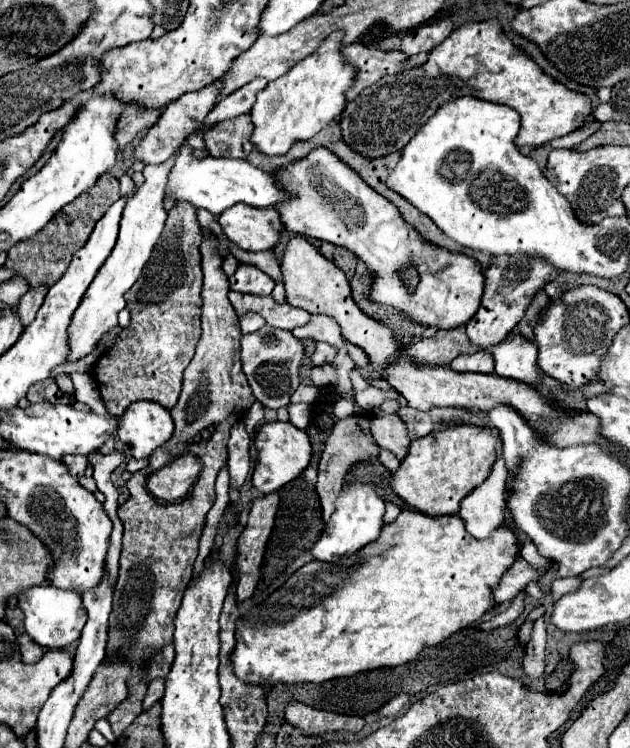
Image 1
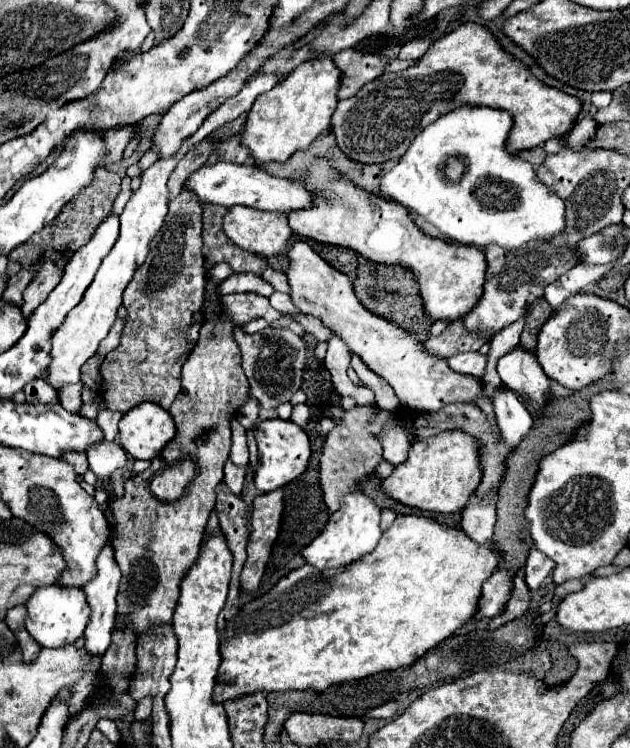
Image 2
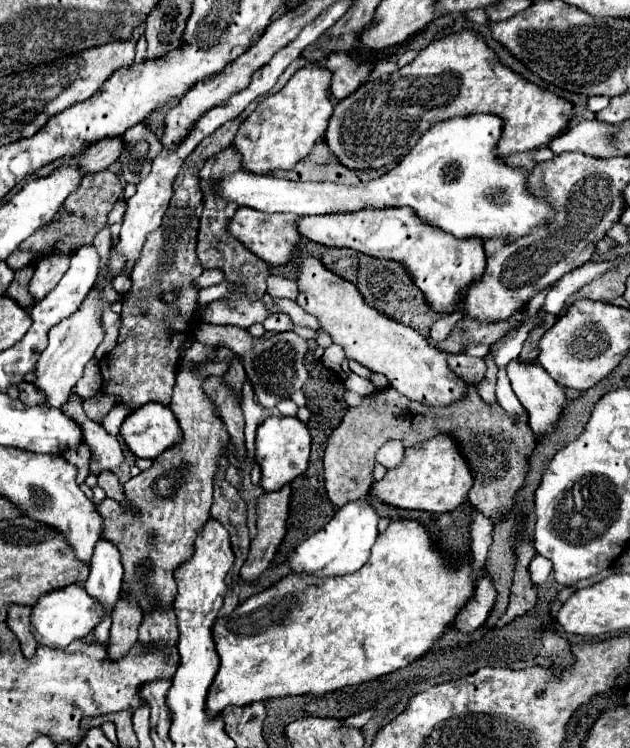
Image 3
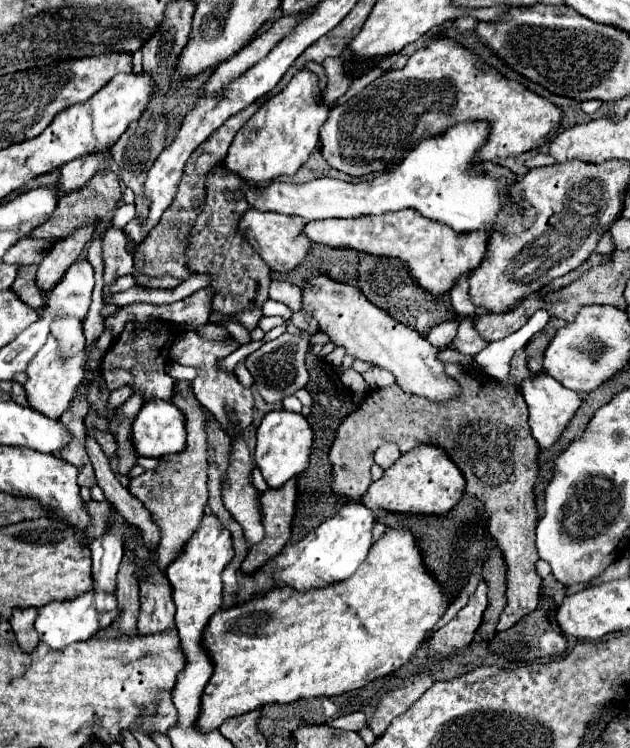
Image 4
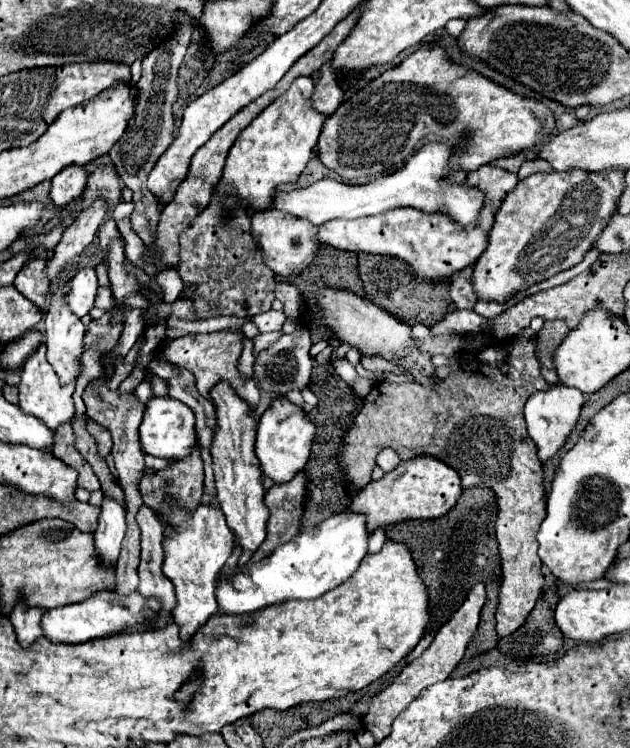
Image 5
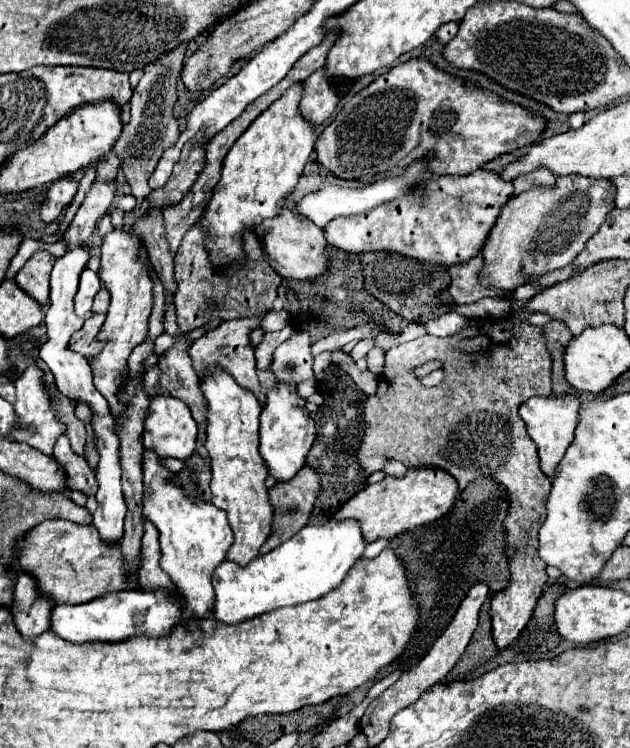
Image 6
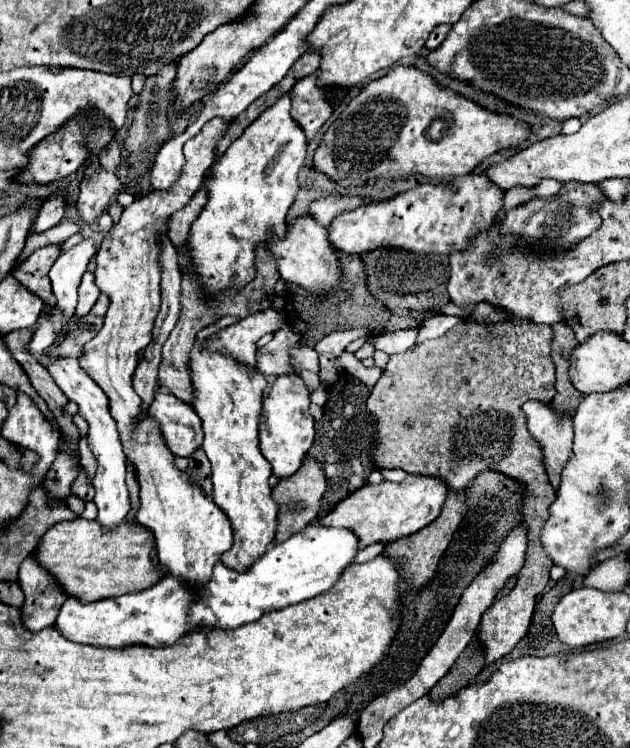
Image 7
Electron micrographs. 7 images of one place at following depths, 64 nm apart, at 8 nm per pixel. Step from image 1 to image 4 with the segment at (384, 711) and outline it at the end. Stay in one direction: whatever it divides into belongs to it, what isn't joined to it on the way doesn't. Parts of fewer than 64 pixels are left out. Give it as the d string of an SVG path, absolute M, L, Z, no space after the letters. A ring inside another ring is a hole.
M357 711L340 716L328 724L334 728L359 732L362 728L367 726L367 718L363 712Z

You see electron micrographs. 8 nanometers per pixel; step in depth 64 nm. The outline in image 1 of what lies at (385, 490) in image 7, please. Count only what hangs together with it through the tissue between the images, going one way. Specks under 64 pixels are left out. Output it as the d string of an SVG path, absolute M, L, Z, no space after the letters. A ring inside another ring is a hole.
M452 426L442 432L416 438L410 444L408 456L390 480L392 490L416 510L430 516L456 514L460 502L480 486L496 462L496 446L500 444L498 430L488 426Z

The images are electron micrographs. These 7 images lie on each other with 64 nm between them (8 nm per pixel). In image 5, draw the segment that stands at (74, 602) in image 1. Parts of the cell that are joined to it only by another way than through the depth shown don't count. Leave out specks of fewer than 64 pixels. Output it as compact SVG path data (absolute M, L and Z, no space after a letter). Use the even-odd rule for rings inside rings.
M104 590L104 592L96 592L96 596L80 604L68 604L68 606L58 606L48 610L42 618L42 630L44 636L52 642L82 644L88 640L122 634L130 628L146 628L146 624L152 624L158 618L160 608L162 604L156 598L144 598L138 592L120 596L114 590Z

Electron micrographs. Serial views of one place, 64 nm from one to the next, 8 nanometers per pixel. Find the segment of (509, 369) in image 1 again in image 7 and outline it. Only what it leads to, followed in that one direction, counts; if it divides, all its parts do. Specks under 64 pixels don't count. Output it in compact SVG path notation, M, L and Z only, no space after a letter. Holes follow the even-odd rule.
M536 400L524 404L524 412L528 416L528 428L532 436L540 442L546 456L546 472L554 490L560 486L560 476L564 464L568 464L572 456L572 418L562 420L552 406L544 406Z

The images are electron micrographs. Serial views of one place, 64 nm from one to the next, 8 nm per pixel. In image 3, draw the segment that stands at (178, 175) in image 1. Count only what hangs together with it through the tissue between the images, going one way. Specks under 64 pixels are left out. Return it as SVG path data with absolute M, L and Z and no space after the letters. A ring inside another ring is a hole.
M492 114L450 118L424 132L398 166L368 184L348 186L336 182L290 182L240 170L218 182L218 194L224 200L234 200L260 212L292 212L298 216L408 206L422 220L428 220L456 238L478 236L486 240L500 236L516 240L528 234L534 226L548 224L554 210L548 202L528 192L526 170L510 168L494 154L500 130L502 120Z

